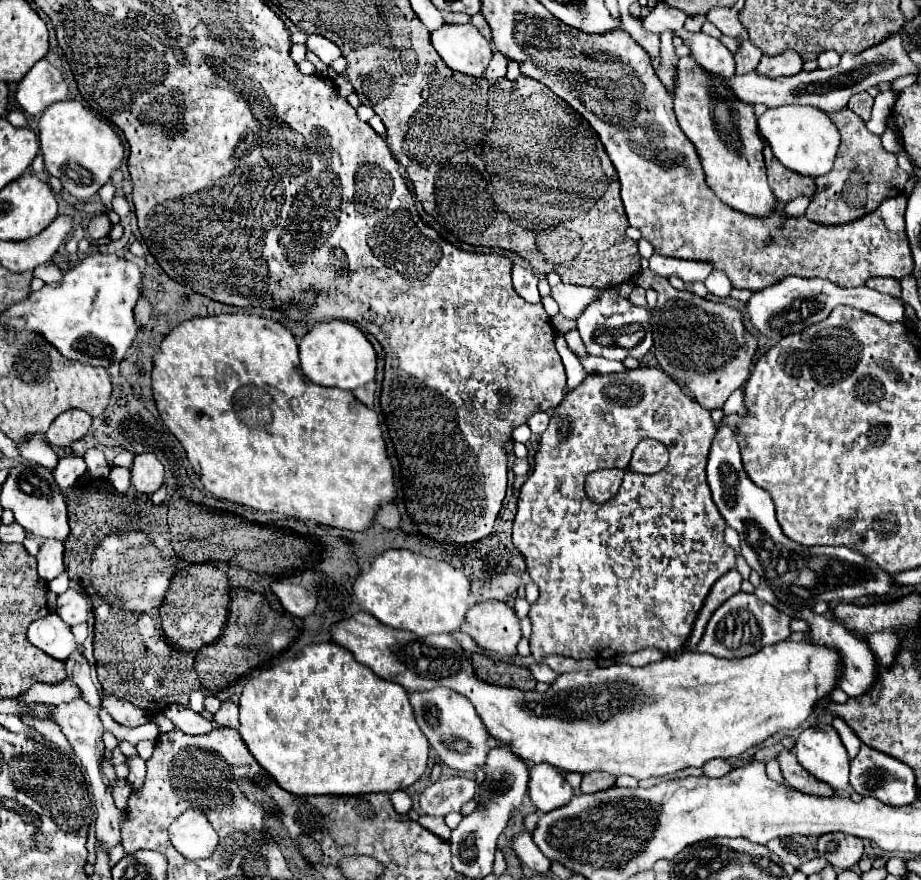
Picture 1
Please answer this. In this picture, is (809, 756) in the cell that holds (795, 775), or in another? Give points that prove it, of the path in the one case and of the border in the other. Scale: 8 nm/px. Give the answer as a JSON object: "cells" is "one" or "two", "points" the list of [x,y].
{"cells":"two","points":[[794,751],[798,763],[808,773],[811,773],[811,776],[830,785],[837,794]]}

